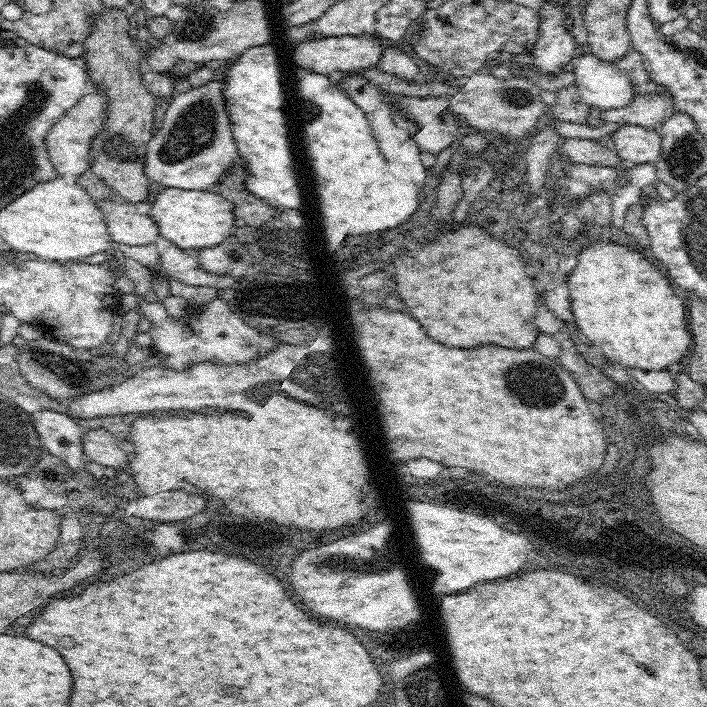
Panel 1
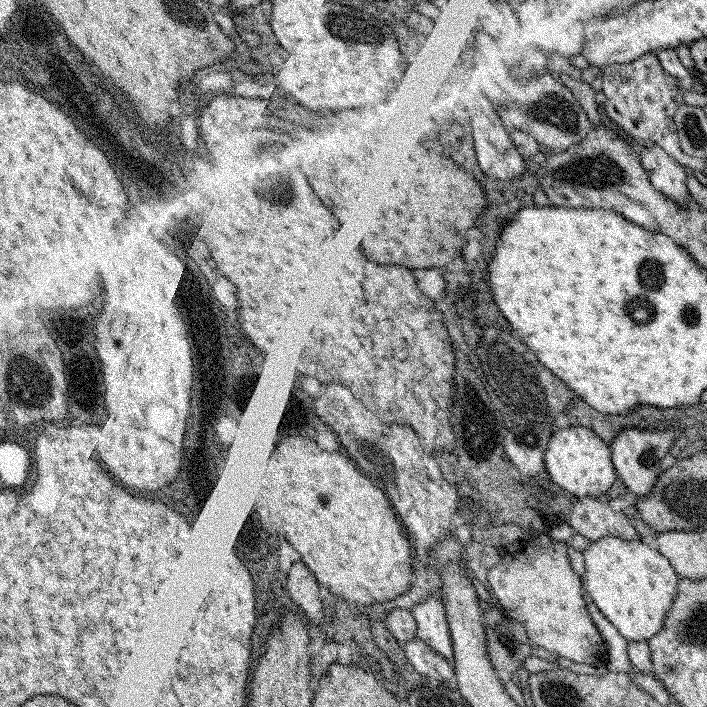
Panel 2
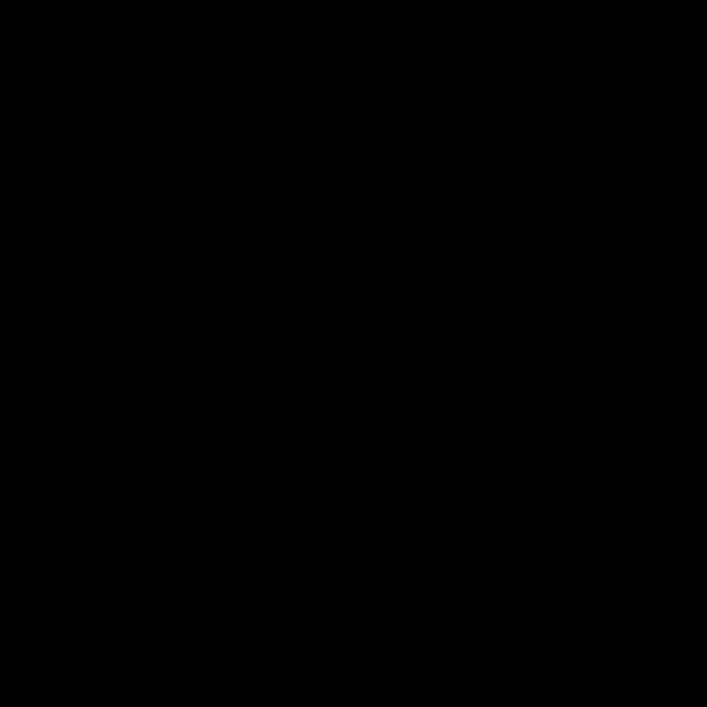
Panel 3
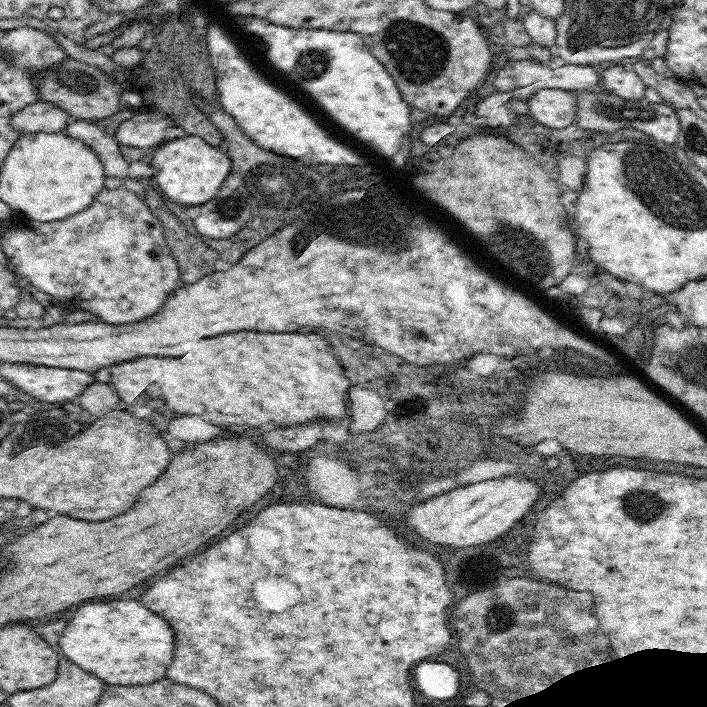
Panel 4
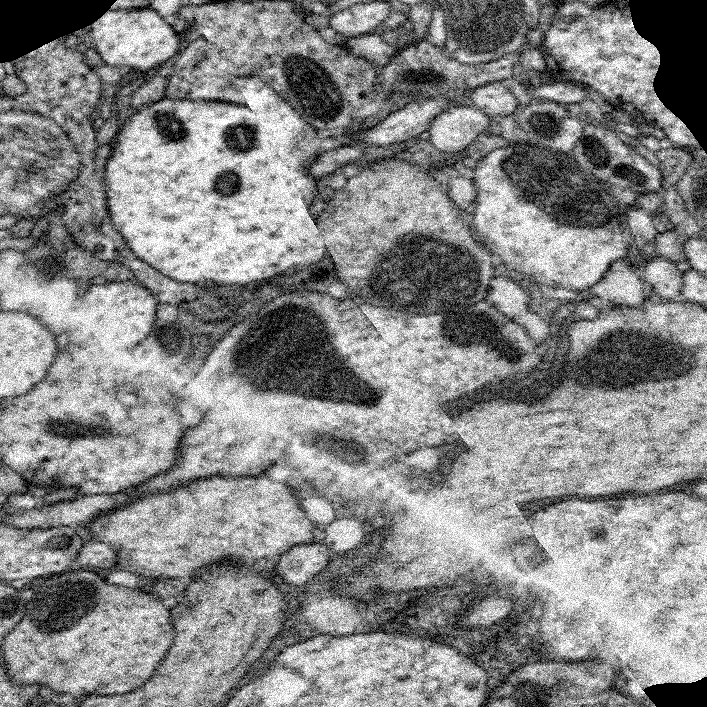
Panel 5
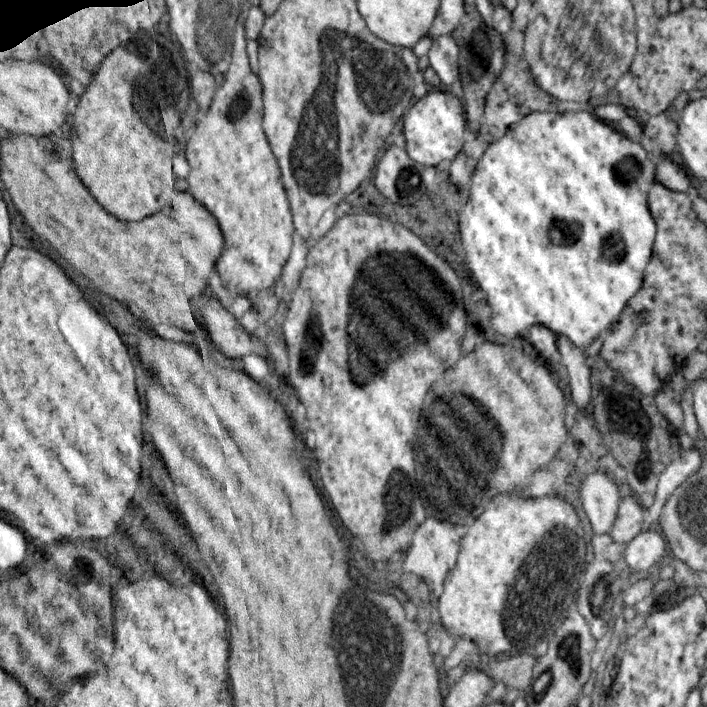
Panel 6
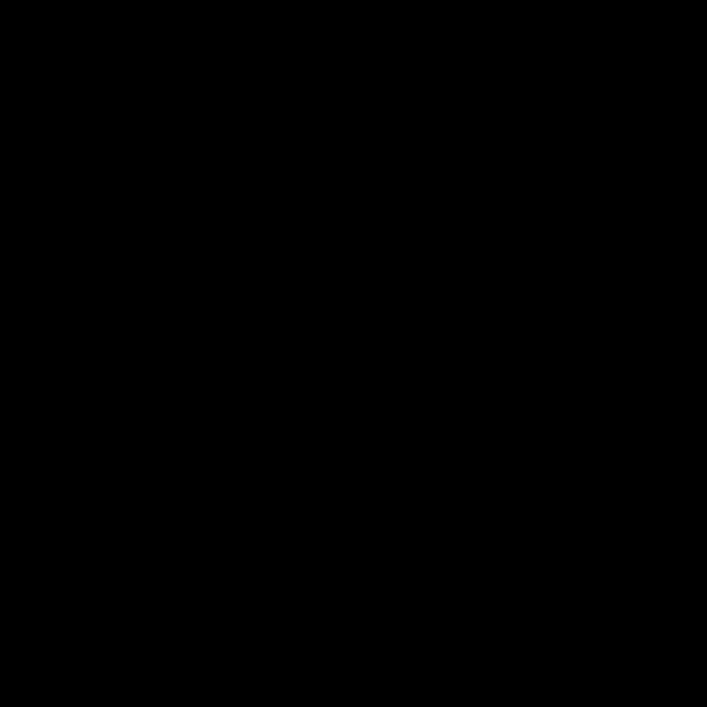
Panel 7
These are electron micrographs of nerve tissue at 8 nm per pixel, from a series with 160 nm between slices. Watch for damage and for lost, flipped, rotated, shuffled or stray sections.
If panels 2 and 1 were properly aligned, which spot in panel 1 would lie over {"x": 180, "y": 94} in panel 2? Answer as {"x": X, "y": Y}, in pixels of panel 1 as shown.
{"x": 616, "y": 475}

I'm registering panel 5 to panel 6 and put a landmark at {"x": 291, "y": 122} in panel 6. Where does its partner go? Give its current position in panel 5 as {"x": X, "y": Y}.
{"x": 124, "y": 464}

